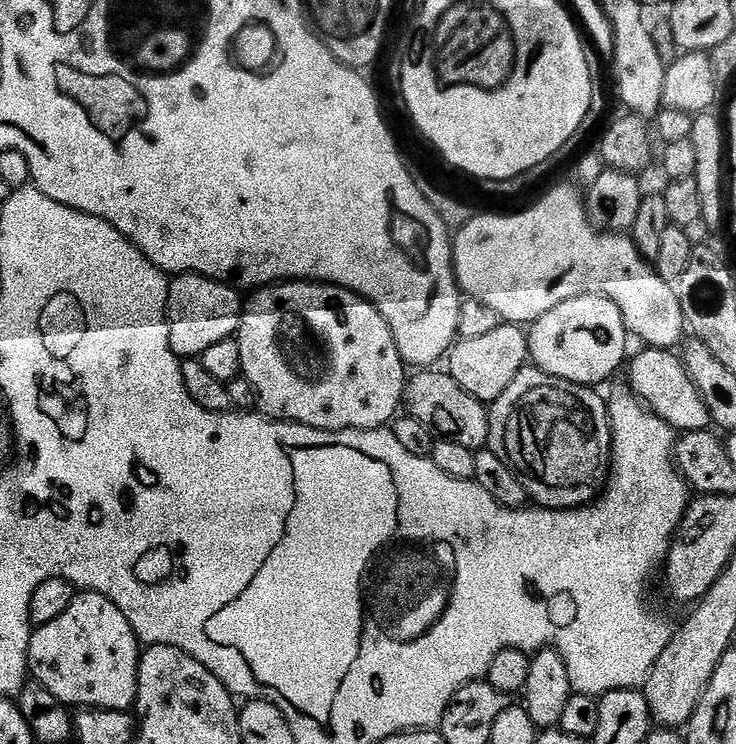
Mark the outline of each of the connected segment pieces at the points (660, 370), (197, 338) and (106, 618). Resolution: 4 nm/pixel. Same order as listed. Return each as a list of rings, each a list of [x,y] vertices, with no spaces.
[[[645,347],[636,357],[631,357],[628,368],[628,384],[632,395],[639,398],[644,407],[654,415],[662,418],[677,433],[703,432],[712,424],[712,416],[706,410],[706,402],[702,402],[702,394],[690,382],[690,374],[686,372],[683,359],[675,351],[666,348]]]
[[[185,272],[171,277],[168,285],[168,329],[170,346],[181,358],[198,358],[210,346],[236,336],[240,330],[242,296],[233,285],[223,284],[195,272]]]
[[[77,591],[76,597],[61,616],[54,618],[54,622],[39,625],[33,631],[26,641],[26,651],[31,679],[50,690],[50,694],[54,694],[61,704],[76,710],[105,708],[127,712],[135,709],[142,645],[136,639],[130,622],[126,622],[126,614],[122,614],[122,610],[118,610],[110,598],[97,592]]]

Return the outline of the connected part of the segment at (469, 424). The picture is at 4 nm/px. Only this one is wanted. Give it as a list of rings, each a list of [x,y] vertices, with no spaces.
[[[420,370],[415,375],[406,384],[407,415],[422,422],[422,426],[432,431],[433,437],[458,442],[473,450],[483,449],[490,434],[489,409],[485,401],[466,394],[466,390],[462,390],[462,386],[458,386],[458,382],[454,382],[447,371]]]

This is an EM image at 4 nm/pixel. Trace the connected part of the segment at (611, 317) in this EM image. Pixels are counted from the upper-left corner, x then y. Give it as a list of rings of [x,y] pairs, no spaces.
[[[579,296],[562,302],[562,306],[554,306],[542,318],[527,329],[528,333],[528,355],[535,367],[541,368],[546,374],[562,378],[566,382],[575,384],[587,384],[589,386],[600,386],[603,380],[608,380],[625,363],[628,352],[628,340],[630,333],[626,322],[622,318],[622,310],[610,302],[605,296]]]

